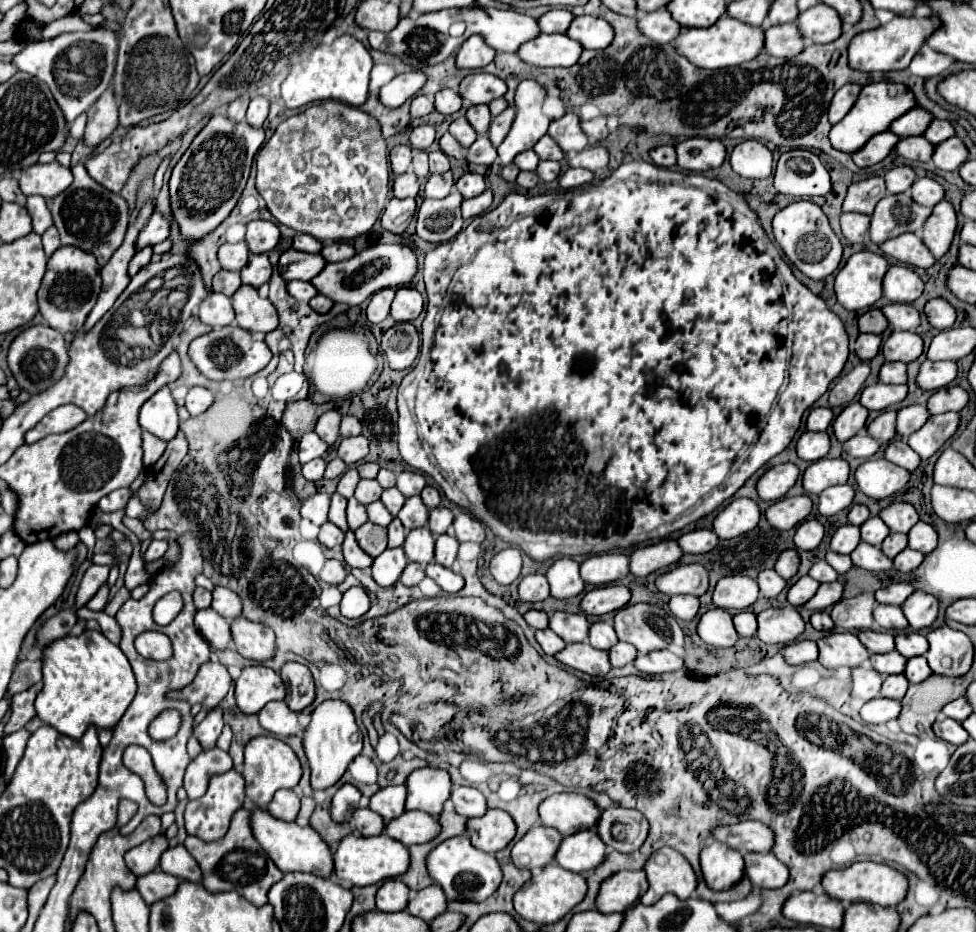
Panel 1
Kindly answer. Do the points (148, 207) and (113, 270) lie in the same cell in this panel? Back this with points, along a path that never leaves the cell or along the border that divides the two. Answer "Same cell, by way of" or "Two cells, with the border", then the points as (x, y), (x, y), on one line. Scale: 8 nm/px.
Same cell, by way of (130, 238)

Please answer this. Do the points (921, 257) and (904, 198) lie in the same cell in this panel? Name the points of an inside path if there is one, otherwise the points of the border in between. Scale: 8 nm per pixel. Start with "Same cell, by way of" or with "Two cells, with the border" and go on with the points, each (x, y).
Two cells, with the border (879, 246), (882, 245), (882, 243), (888, 242), (889, 240), (895, 239), (896, 237), (903, 235), (904, 233), (915, 233), (920, 235)

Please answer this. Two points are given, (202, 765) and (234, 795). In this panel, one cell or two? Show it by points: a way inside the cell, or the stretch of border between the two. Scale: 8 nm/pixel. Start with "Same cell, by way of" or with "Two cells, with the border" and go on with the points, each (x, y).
Two cells, with the border (189, 800), (194, 800), (204, 795), (207, 789), (207, 782), (210, 780), (210, 777), (212, 775), (227, 773), (228, 771), (231, 771), (233, 769)

